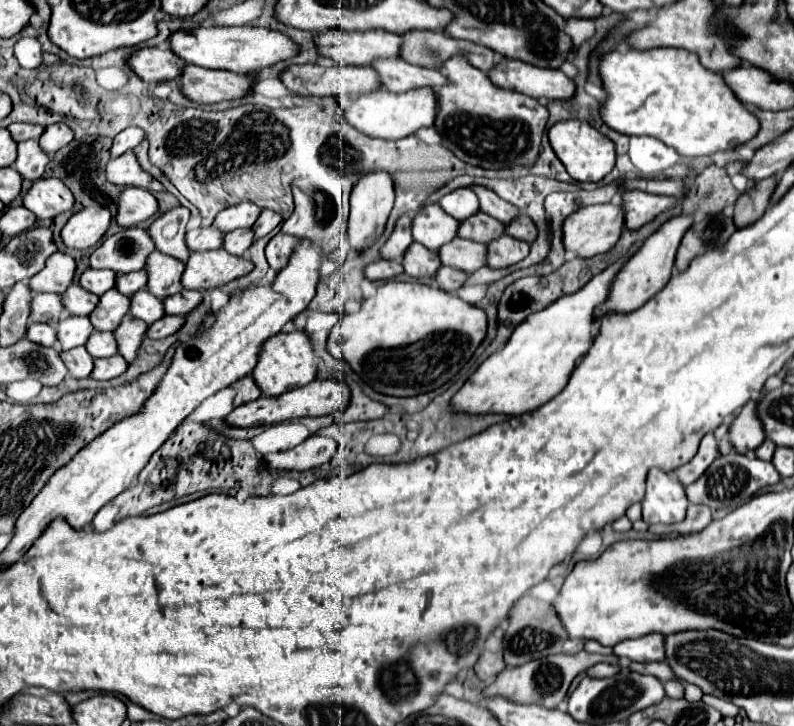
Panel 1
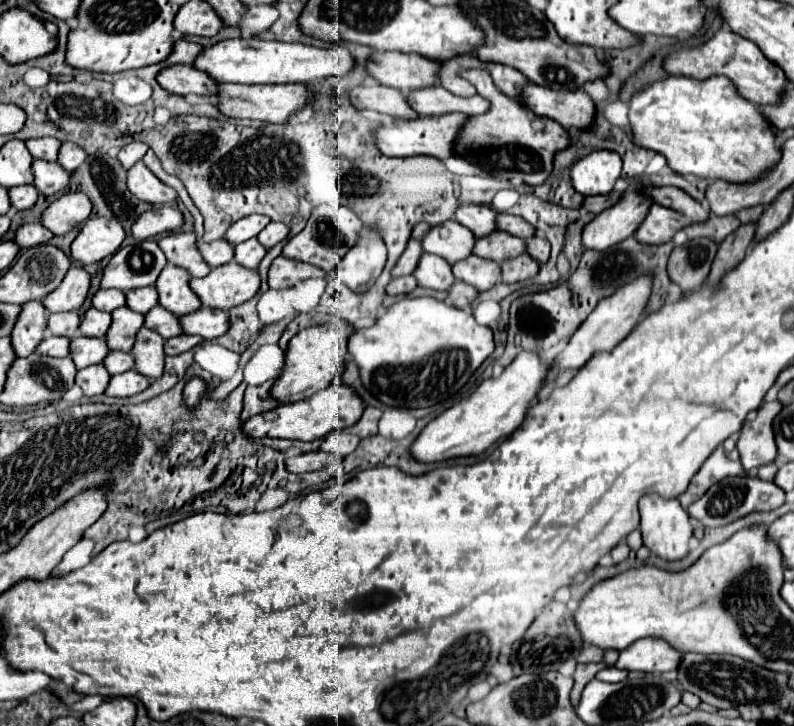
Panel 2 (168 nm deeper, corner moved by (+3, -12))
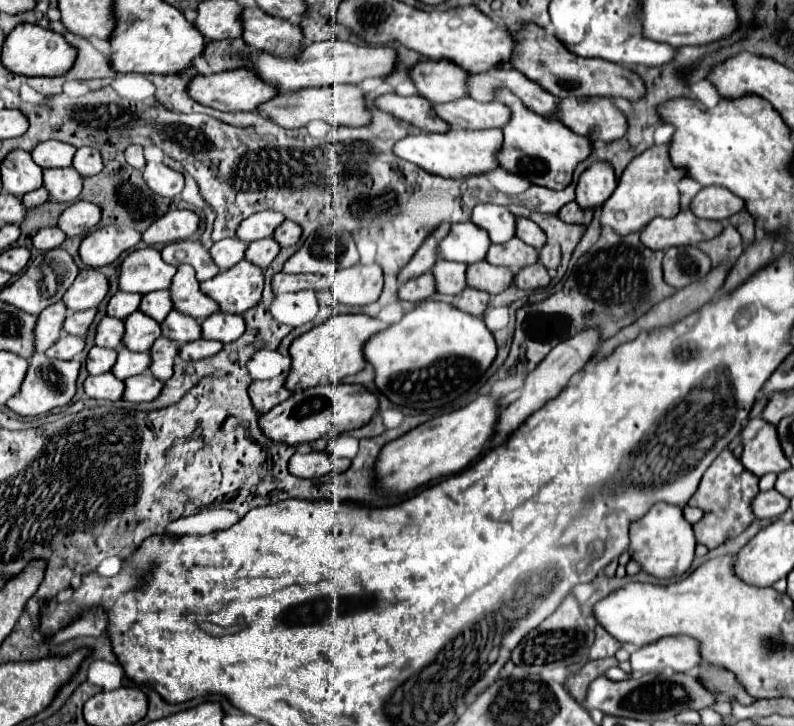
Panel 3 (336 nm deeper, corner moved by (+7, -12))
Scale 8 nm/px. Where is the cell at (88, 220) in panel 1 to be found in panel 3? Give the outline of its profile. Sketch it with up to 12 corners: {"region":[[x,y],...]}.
{"region":[[99,227],[83,237],[79,257],[87,267],[113,263],[137,245],[141,233]]}

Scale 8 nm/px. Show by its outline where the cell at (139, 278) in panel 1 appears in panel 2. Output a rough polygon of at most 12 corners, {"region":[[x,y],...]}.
{"region":[[155,287],[127,291],[127,307],[149,313],[159,305]]}

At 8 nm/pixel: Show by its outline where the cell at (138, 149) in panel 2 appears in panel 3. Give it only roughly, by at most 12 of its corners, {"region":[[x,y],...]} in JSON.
{"region":[[129,145],[125,149],[125,161],[143,169],[143,147]]}

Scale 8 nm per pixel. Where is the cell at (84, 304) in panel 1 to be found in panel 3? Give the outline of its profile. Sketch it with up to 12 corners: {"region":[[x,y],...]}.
{"region":[[105,315],[95,345],[121,349],[123,321]]}

